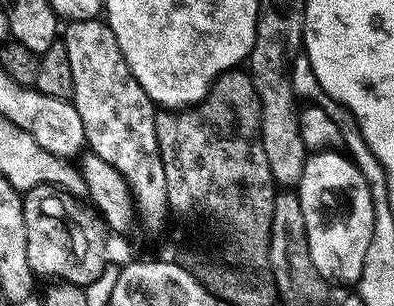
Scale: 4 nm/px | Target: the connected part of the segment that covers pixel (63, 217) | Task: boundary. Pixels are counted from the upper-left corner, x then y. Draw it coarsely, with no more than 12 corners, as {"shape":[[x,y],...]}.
{"shape":[[53,186],[25,191],[28,264],[85,288],[107,269],[103,227]]}

